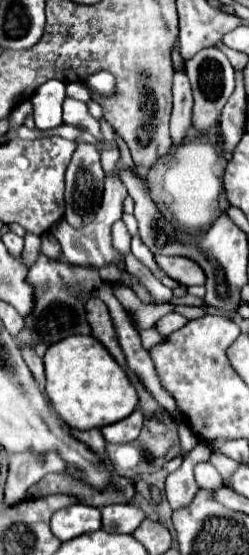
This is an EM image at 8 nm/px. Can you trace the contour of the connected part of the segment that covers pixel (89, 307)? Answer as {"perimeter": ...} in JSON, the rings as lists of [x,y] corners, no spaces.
{"perimeter":[[[91,298],[87,304],[85,304],[85,310],[87,310],[87,320],[93,328],[93,336],[113,354],[113,358],[125,366],[125,356],[119,348],[119,342],[117,342],[117,336],[115,336],[115,330],[111,326],[111,318],[107,314],[107,306],[99,300],[99,298]]]}

